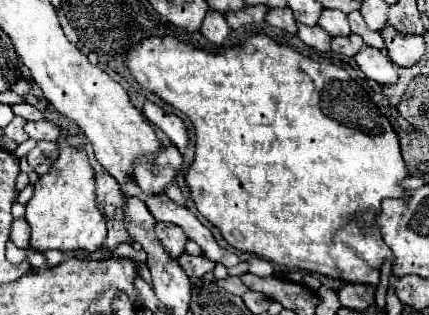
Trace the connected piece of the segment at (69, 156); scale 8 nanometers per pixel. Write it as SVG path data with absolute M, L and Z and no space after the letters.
M64 136L58 140L58 146L60 156L54 164L54 170L34 184L34 196L26 204L26 220L32 228L30 248L38 252L82 250L90 254L94 250L100 250L106 238L106 220L94 200L96 180L92 174L92 166L88 166L88 158L84 158L84 154L66 146Z

